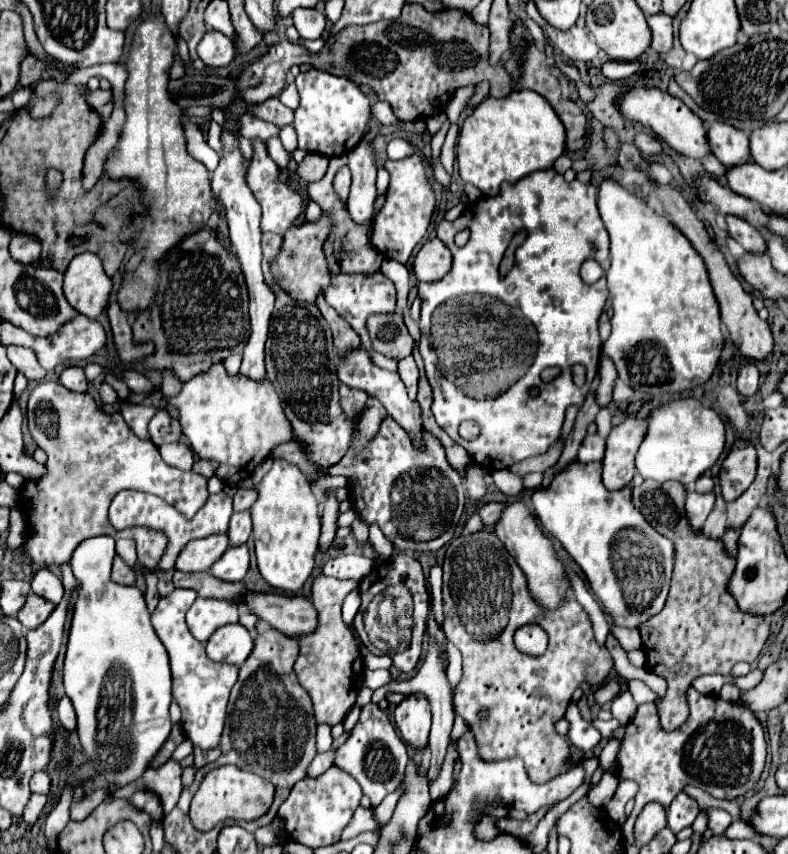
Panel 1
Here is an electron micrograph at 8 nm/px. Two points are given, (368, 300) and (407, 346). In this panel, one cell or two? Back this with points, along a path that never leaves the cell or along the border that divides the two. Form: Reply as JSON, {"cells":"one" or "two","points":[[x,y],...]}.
{"cells":"two","points":[[397,312],[394,314],[374,315],[368,319],[367,325],[373,348],[383,354],[383,356],[398,361]]}

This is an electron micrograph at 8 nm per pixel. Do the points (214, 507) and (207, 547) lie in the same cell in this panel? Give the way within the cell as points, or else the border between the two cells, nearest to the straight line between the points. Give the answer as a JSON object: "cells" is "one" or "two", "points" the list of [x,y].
{"cells":"two","points":[[174,568],[177,556],[184,549],[185,544],[193,540],[208,538],[213,534],[226,533]]}

